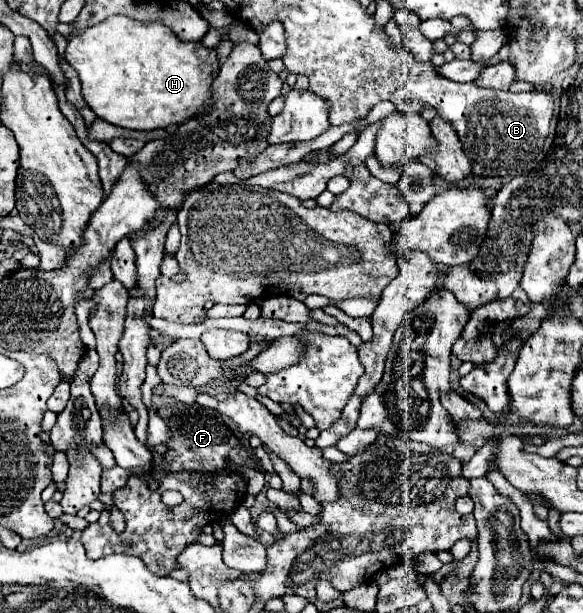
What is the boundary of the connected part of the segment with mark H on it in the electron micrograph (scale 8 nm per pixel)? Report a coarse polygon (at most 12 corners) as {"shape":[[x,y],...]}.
{"shape":[[108,16],[64,58],[96,116],[130,130],[200,114],[214,50]]}

